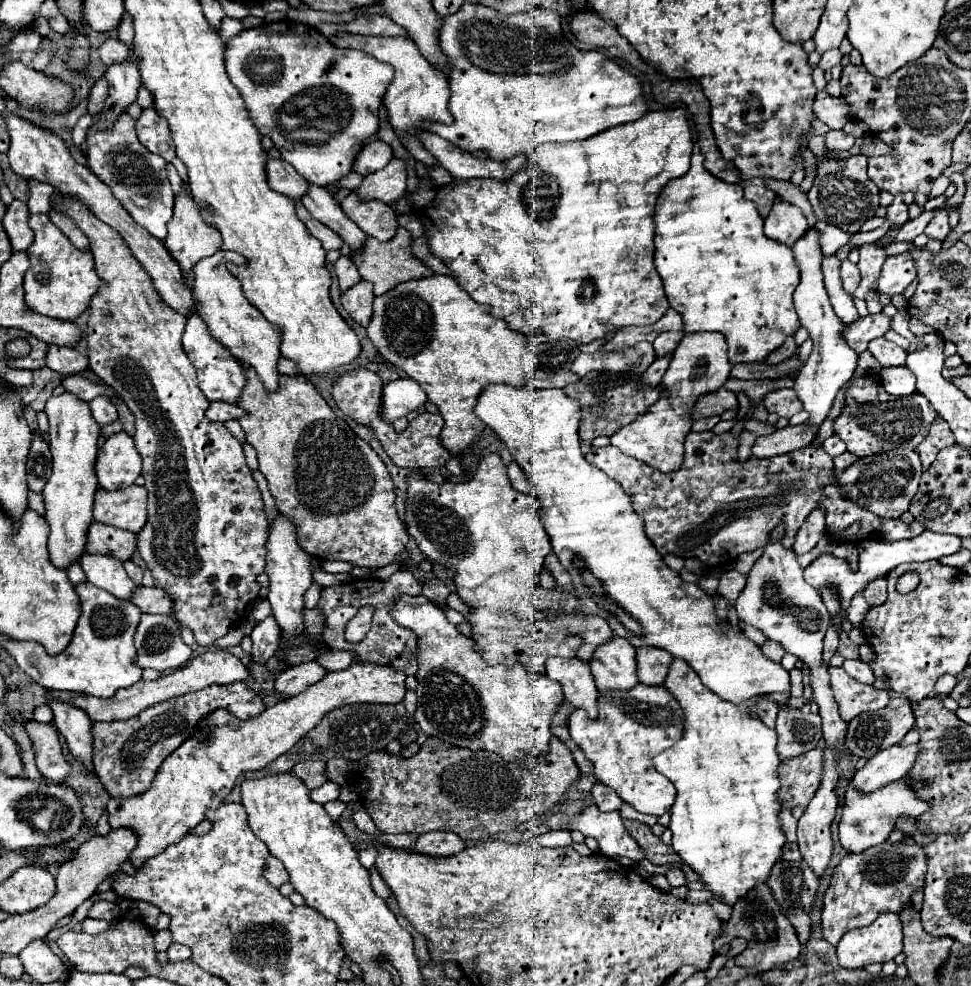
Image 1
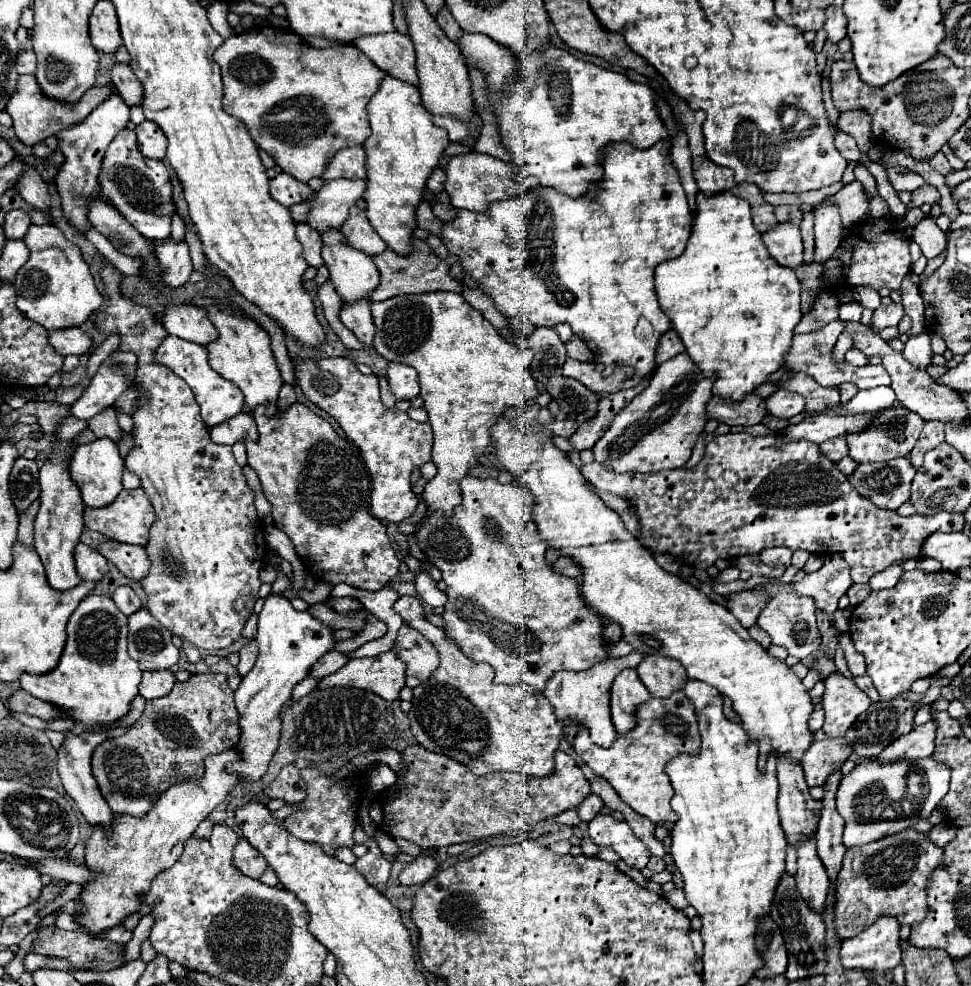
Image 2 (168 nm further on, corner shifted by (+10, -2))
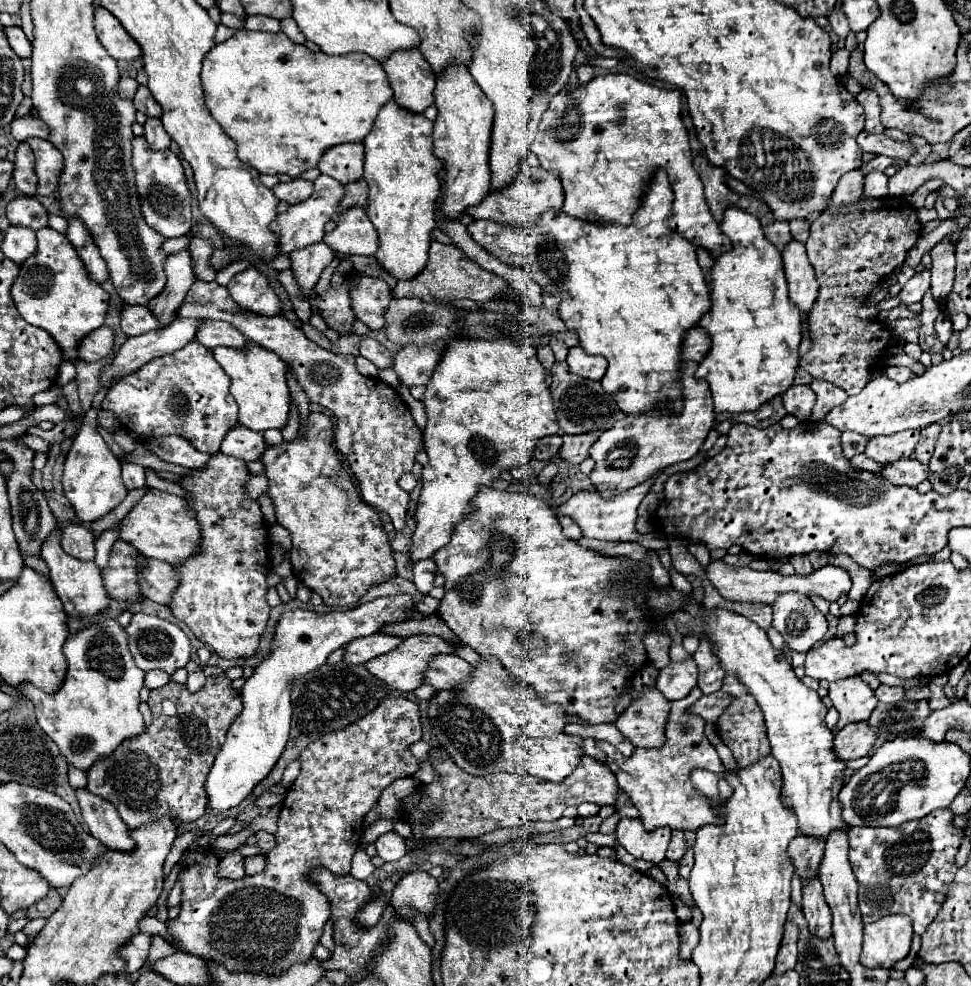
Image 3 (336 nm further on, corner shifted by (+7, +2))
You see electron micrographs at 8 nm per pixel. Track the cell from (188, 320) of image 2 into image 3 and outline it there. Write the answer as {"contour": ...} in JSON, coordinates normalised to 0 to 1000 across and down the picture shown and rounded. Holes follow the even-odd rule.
{"contour":[[[207,324],[207,334],[203,334],[203,348],[221,354],[223,350],[236,350],[236,352],[250,352],[254,348],[254,342],[250,342],[240,330],[232,326],[215,326]]]}

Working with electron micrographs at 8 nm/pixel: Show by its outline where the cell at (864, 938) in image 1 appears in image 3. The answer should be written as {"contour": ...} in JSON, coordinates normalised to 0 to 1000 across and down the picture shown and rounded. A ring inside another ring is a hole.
{"contour":[[[932,928],[907,930],[907,934],[889,940],[887,979],[918,983],[936,967],[940,940]]]}

